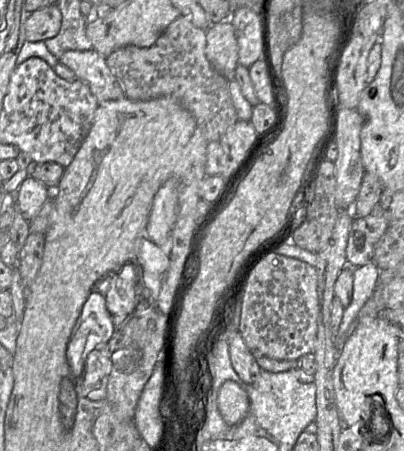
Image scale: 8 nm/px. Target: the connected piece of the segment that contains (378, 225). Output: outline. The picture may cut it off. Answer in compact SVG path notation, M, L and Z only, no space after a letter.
M379 204L366 217L355 217L346 246L347 265L356 268L373 262L375 244L387 228L386 211Z

